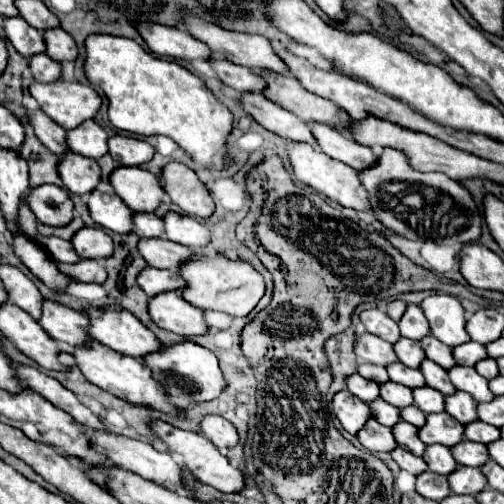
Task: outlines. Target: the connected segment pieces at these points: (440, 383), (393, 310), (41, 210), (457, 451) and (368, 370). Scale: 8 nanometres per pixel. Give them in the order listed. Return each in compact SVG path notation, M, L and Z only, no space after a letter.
M426 358L426 360L420 364L420 372L424 374L426 384L428 384L430 388L440 390L442 394L452 394L452 392L456 392L456 388L452 386L446 370L444 370L442 366L436 366L436 362L432 362L432 360Z
M392 300L392 302L388 304L388 308L386 308L386 312L390 314L390 318L396 320L396 322L402 318L404 310L406 310L406 302L402 302L402 300Z
M44 184L30 188L24 196L24 204L34 212L34 216L48 226L66 226L72 220L74 204L68 192L54 184Z
M460 442L460 446L452 446L450 448L452 456L456 458L458 464L462 466L482 466L488 460L488 452L484 444L476 444L476 442Z
M358 362L356 364L356 370L364 376L364 378L368 378L368 380L374 380L374 382L386 382L386 380L390 380L388 378L388 374L386 374L386 368L384 366L376 366L376 364L366 364L366 362Z

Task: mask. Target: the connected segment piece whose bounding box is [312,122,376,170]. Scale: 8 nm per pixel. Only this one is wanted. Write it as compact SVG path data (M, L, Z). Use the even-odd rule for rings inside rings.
M314 122L312 134L316 138L318 148L324 154L352 166L354 170L364 170L364 168L372 166L376 160L376 154L370 148L356 144L352 138L344 136L340 130L332 130L332 126L324 126L320 122Z

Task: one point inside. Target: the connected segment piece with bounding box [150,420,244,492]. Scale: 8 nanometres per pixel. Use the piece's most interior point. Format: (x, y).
(201, 458)

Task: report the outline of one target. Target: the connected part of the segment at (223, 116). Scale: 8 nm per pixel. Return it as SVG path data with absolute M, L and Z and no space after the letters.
M90 34L86 38L84 72L90 84L106 94L108 118L114 128L140 136L170 136L202 166L224 158L224 142L232 130L232 114L190 70L172 60L148 54L130 38Z

